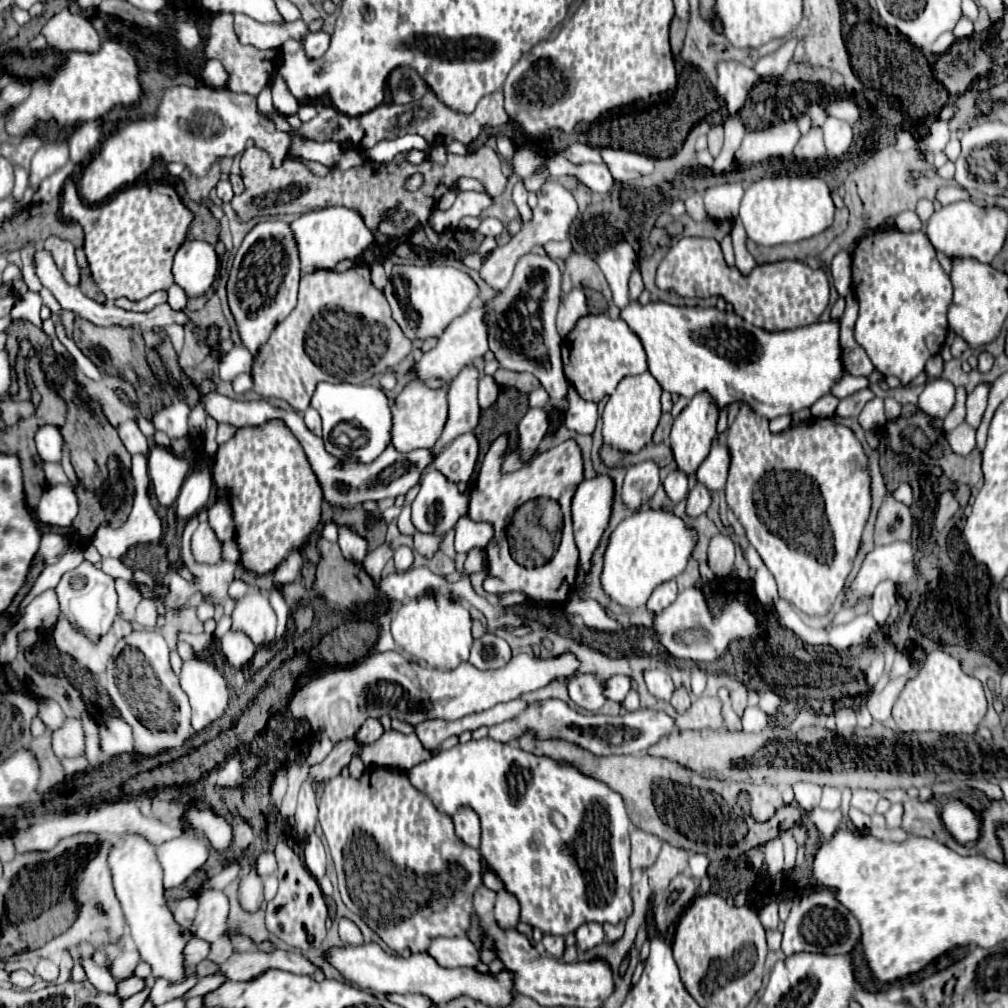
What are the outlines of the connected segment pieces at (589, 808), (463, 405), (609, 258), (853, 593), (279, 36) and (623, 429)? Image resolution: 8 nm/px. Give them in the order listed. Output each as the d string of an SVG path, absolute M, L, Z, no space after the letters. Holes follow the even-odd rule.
M488 737L480 741L472 739L448 751L440 751L436 757L412 767L408 777L412 785L426 793L440 811L454 815L458 807L468 805L478 813L482 823L480 855L504 881L504 887L518 897L520 921L530 923L542 933L568 935L588 921L608 921L618 925L632 915L630 817L622 797L606 787L606 783L582 775L582 771L568 763L526 753L512 741L498 743ZM582 827L590 831L590 843L572 843L570 847L570 839L574 839Z
M474 365L464 367L448 385L448 407L448 421L442 437L434 445L436 449L444 447L458 435L464 435L478 425L478 369Z
M620 239L612 249L598 255L598 265L604 271L610 289L612 301L622 309L630 303L628 299L628 277L636 269L636 253L632 245Z
M894 541L890 545L874 547L874 551L866 555L864 565L854 579L850 591L846 591L846 605L852 607L860 595L872 595L878 581L908 581L912 579L912 573L914 579L918 579L918 567L914 563L914 549L910 543Z
M234 13L234 31L236 31L240 43L250 43L262 51L266 51L266 49L282 51L284 43L290 39L300 43L302 37L308 33L308 27L302 19L298 19L294 23L276 25L276 23L258 23L258 21L250 19L248 15Z
M650 371L636 377L624 377L618 383L616 391L610 395L604 415L602 415L604 443L620 451L638 453L652 439L652 433L660 421L660 415L662 415L660 395L662 395L662 385L650 375Z

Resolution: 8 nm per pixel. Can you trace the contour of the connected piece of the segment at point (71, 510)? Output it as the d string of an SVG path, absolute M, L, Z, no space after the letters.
M52 485L44 491L36 515L46 525L70 527L78 515L78 499L70 485Z

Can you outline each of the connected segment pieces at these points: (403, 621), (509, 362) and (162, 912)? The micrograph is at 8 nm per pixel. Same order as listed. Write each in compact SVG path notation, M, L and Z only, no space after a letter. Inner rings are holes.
M424 593L408 603L402 603L392 617L392 637L402 653L424 661L430 667L454 669L458 663L468 661L472 647L472 617L470 611L450 597L440 597L434 593Z
M542 253L524 255L514 269L510 285L496 299L488 301L488 305L490 305L490 313L488 313L486 321L488 321L488 327L490 327L490 349L494 351L496 359L500 361L500 367L510 369L510 371L528 371L534 377L538 377L542 387L550 395L550 401L548 401L550 411L558 417L558 423L564 423L570 401L566 399L568 383L566 383L566 377L562 373L562 359L560 359L562 337L556 333L556 311L558 311L558 305L560 305L560 271L558 271L558 265ZM538 281L544 285L540 297L536 297L534 291L532 291L532 285L538 283Z
M136 833L124 835L124 843L110 847L108 865L112 871L116 897L130 923L132 937L140 951L140 957L152 965L154 977L166 977L172 983L182 981L184 979L182 949L190 937L190 931L180 927L174 921L174 915L166 905L164 885L162 885L162 867L156 855L156 845L152 845L148 839Z

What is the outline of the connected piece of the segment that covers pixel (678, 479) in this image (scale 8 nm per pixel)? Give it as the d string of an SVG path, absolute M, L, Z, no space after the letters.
M676 469L676 471L670 471L668 477L664 479L664 489L668 493L668 497L672 501L682 501L688 493L688 477L684 471Z

